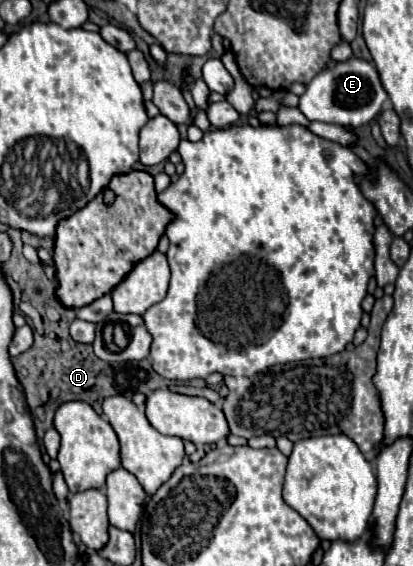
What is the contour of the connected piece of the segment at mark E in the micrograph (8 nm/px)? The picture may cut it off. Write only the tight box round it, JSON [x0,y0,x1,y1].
[299,57,387,127]

